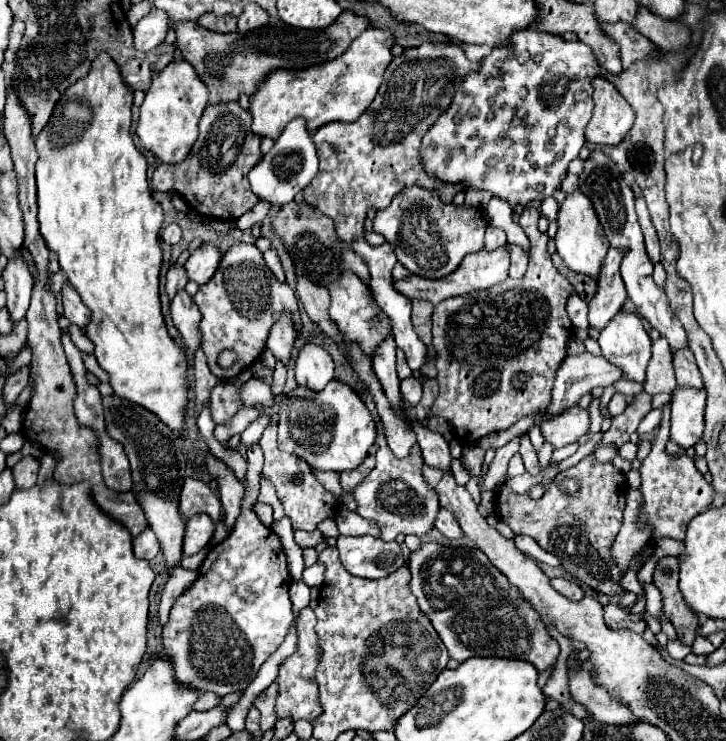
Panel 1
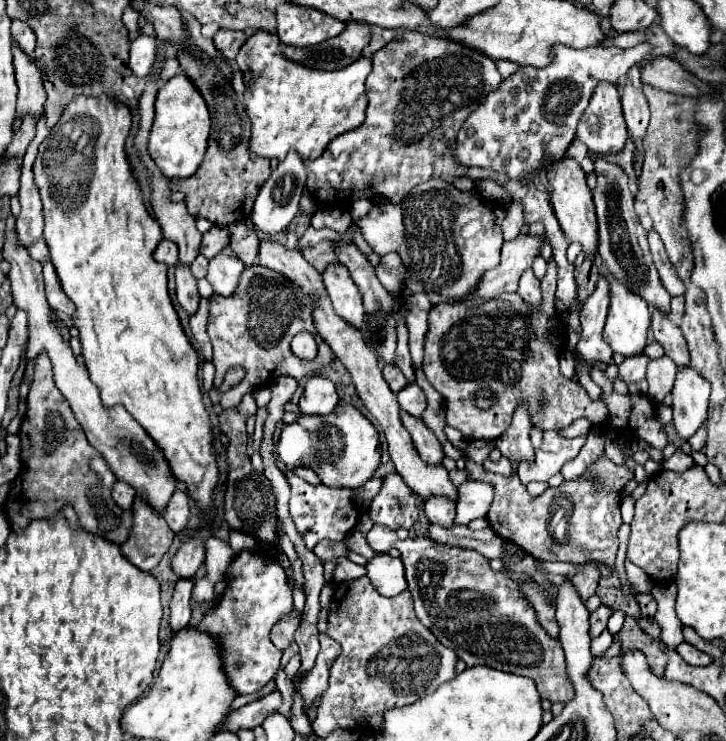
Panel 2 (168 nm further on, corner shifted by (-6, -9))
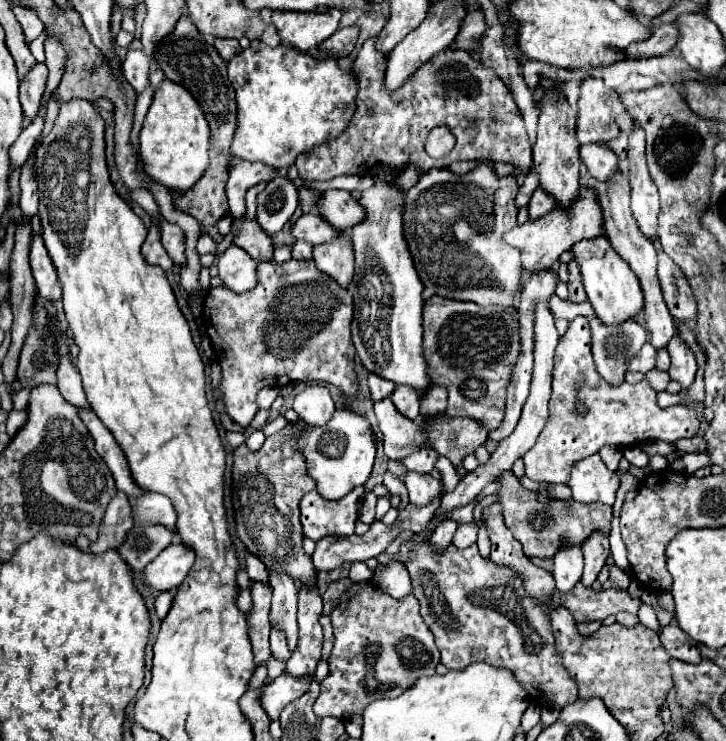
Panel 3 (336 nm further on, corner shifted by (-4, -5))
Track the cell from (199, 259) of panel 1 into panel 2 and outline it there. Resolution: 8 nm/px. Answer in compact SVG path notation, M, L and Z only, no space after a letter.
M231 245L223 247L211 261L207 271L207 281L213 287L213 293L219 295L231 295L239 283L239 275L245 269L245 265L237 259Z

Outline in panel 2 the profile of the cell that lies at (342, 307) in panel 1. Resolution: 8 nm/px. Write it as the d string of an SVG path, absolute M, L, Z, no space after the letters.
M331 265L323 273L323 281L327 287L327 293L333 301L335 313L347 321L349 325L361 329L363 325L363 303L361 303L361 293L357 285L351 281L347 267L345 265Z

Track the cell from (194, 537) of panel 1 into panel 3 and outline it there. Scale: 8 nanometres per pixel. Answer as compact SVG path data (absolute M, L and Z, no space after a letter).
M173 543L163 553L159 553L157 559L153 559L141 571L141 575L145 579L145 585L151 587L151 591L157 593L173 591L187 577L189 569L193 567L193 561L195 561L193 549L189 547L185 549L185 545L181 543Z

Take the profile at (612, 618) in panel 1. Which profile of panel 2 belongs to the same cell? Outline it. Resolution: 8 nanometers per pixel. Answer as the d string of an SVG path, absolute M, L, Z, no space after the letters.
M601 605L595 613L591 613L591 617L589 617L589 625L591 625L589 633L591 633L591 637L599 637L607 629L607 621L609 621L611 613L613 613L613 609L609 605Z

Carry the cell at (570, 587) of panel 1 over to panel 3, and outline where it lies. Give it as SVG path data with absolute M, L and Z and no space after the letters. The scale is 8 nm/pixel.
M591 533L583 545L585 555L585 569L583 569L583 585L591 587L591 583L597 579L599 571L603 569L607 557L609 557L609 537L605 533Z

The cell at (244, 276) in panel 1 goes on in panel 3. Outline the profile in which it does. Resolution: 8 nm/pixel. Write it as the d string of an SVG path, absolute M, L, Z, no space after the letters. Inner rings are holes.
M265 261L259 265L259 283L255 289L247 293L233 293L227 287L215 287L205 293L203 299L203 319L209 331L209 339L213 341L215 355L223 369L223 403L227 407L227 415L239 423L241 427L249 427L257 407L257 391L265 385L279 387L281 375L291 375L291 383L295 381L319 381L331 383L341 389L347 397L357 397L357 377L353 369L355 349L351 345L351 317L353 317L353 301L351 293L345 287L339 287L333 277L317 271L315 261L287 261L283 265L275 265ZM279 309L279 315L277 315ZM311 327L311 335L303 335L303 329Z

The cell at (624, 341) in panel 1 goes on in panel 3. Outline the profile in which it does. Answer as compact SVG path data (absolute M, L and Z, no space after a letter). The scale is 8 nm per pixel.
M599 237L599 239L579 241L577 245L573 245L571 253L573 253L573 259L579 263L589 303L593 305L597 317L605 325L615 325L625 319L631 319L643 309L643 293L641 293L637 275L629 269L629 263L615 253L615 249L607 239Z

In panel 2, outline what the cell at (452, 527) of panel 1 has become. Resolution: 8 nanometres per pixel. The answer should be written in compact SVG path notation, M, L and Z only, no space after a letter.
M431 497L425 501L423 509L425 509L425 515L431 523L445 527L445 529L455 527L455 505L451 505L449 499L445 501L439 497Z

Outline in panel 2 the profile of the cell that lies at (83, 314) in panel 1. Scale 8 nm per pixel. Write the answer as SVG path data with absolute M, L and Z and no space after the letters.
M47 261L43 265L43 277L45 277L45 293L47 293L47 301L51 305L51 309L55 309L57 313L75 313L75 305L73 301L63 293L63 287L59 285L59 277L55 273L55 267L51 265L51 261Z

